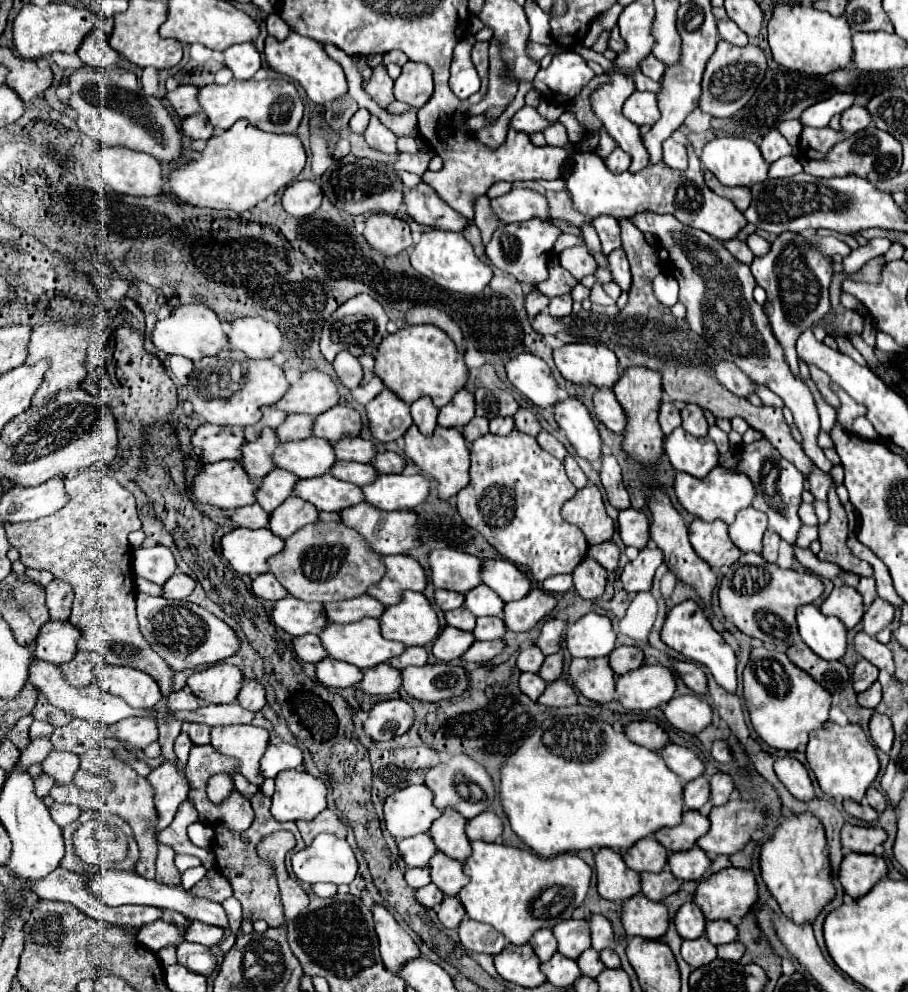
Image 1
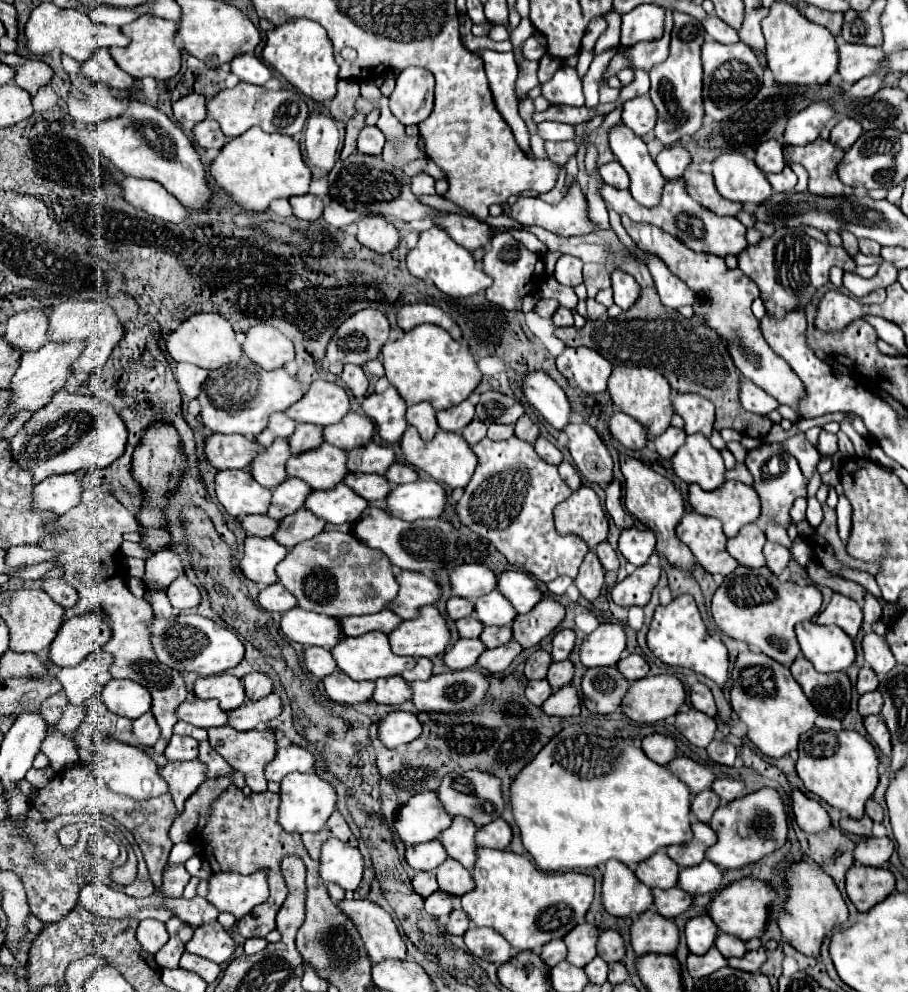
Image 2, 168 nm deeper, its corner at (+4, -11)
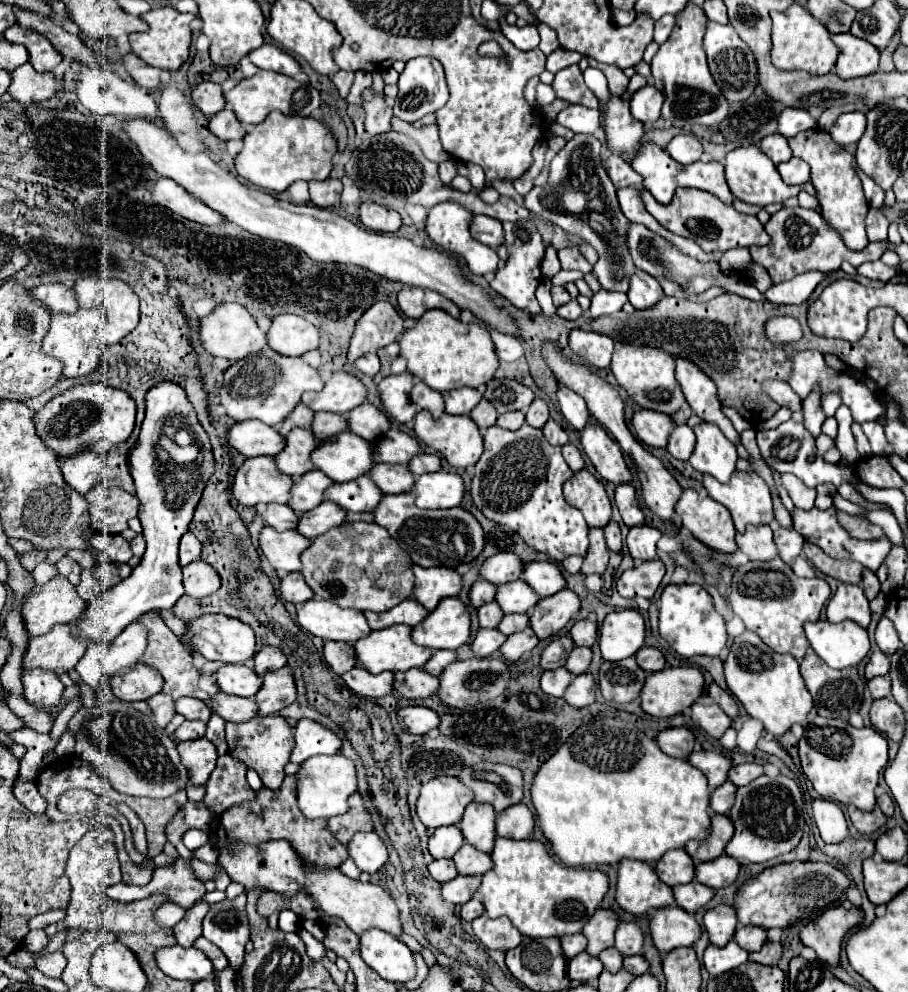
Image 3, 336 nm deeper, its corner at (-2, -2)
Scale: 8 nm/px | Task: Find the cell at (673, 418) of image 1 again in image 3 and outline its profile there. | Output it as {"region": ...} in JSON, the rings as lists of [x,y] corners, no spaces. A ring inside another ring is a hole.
{"region":[[[684,424],[684,426],[676,426],[676,428],[674,428],[674,432],[670,434],[670,440],[668,440],[666,450],[668,450],[674,458],[678,458],[678,460],[682,460],[682,462],[688,462],[688,458],[690,458],[692,452],[694,452],[694,444],[696,444],[694,432],[692,432],[690,426]]]}

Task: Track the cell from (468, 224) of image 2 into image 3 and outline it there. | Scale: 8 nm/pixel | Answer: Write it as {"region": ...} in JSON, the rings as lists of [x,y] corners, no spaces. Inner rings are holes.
{"region":[[[474,216],[472,226],[470,226],[472,236],[492,248],[498,248],[504,242],[504,232],[502,232],[502,222],[490,216]]]}

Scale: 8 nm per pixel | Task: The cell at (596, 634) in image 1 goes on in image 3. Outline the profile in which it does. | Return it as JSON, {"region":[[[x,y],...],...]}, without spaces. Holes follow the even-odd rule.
{"region":[[[620,610],[606,616],[600,628],[600,650],[604,660],[616,662],[634,656],[646,638],[646,624],[638,610]]]}

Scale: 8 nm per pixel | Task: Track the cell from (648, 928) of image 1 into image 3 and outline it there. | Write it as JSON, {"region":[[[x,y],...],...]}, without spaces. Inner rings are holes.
{"region":[[[676,904],[654,912],[650,918],[650,930],[654,946],[662,954],[668,954],[680,946],[692,946],[702,936],[702,928],[694,916]]]}

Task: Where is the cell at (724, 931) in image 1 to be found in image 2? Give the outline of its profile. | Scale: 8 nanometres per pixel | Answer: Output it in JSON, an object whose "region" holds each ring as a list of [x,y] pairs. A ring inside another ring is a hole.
{"region":[[[718,933],[716,937],[716,949],[724,955],[724,957],[742,957],[746,953],[746,947],[744,943],[734,937],[734,935],[724,935],[724,933]]]}

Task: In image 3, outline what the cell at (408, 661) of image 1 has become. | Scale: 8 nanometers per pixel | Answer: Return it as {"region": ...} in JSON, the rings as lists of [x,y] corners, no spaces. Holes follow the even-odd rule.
{"region":[[[436,650],[434,656],[424,664],[426,672],[432,672],[432,676],[440,676],[448,664],[456,662],[454,650]]]}

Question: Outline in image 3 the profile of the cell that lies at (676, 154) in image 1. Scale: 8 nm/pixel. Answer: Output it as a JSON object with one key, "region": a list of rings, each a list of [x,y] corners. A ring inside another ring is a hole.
{"region":[[[682,134],[672,138],[672,142],[668,144],[666,152],[678,162],[678,164],[692,164],[698,162],[702,156],[702,144],[696,136],[692,134]]]}

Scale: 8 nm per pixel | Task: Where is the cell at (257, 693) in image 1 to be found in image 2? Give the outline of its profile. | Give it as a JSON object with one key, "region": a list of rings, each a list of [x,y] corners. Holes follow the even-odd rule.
{"region":[[[250,673],[244,677],[244,687],[246,687],[246,697],[248,701],[258,701],[266,695],[272,693],[272,681],[264,673]]]}

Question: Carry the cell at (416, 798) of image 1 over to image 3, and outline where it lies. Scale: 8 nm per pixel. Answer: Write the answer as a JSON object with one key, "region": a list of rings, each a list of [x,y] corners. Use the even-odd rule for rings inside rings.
{"region":[[[440,776],[422,786],[420,798],[416,802],[416,812],[428,828],[450,826],[462,820],[464,808],[472,800],[472,790],[460,784],[458,778]]]}

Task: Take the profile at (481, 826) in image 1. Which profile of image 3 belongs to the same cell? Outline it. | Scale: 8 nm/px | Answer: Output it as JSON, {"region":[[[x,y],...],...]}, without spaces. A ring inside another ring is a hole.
{"region":[[[516,804],[496,818],[496,832],[504,838],[530,838],[534,830],[534,814],[526,804]]]}

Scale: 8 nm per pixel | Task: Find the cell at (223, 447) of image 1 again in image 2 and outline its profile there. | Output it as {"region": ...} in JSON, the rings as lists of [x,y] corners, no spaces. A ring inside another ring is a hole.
{"region":[[[210,435],[204,443],[204,455],[216,469],[246,469],[262,451],[256,441],[242,435]]]}

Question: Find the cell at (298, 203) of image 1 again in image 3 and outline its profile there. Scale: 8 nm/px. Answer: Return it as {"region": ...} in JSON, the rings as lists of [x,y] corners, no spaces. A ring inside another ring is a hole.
{"region":[[[336,178],[328,180],[312,180],[310,182],[310,200],[314,206],[320,208],[336,208],[340,202],[340,192],[342,192],[342,182]]]}

